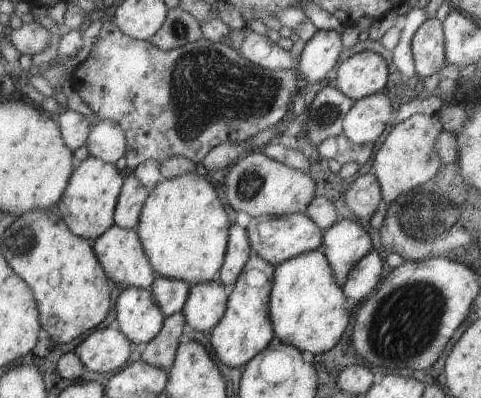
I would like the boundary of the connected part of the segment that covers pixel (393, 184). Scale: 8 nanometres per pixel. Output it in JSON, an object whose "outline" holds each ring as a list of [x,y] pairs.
{"outline":[[[412,114],[391,127],[374,155],[371,173],[378,180],[382,199],[392,203],[398,195],[427,182],[438,171],[441,161],[436,155],[434,140],[442,130],[436,114]]]}

